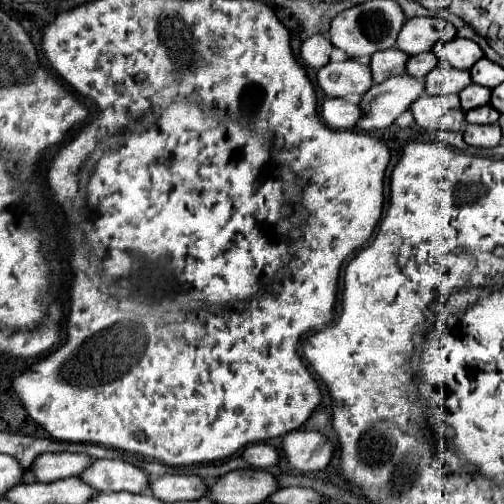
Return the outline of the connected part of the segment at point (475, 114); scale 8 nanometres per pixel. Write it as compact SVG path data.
M491 104L473 108L465 114L465 120L469 124L493 124L493 122L497 122L497 118L499 118L499 112Z

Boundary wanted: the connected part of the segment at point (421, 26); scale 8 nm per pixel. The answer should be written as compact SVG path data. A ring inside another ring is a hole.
M411 18L403 24L399 38L397 38L397 48L403 50L409 56L429 52L433 50L435 42L441 40L451 40L457 36L457 30L451 22L445 22L441 18Z

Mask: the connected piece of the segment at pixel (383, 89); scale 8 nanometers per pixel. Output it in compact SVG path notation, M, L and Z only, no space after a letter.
M401 74L387 82L373 84L361 100L363 118L357 122L361 130L379 130L391 126L409 106L425 92L425 80Z

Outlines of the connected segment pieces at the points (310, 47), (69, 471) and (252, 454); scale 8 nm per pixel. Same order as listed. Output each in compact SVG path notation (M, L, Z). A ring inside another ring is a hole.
M315 34L315 36L311 36L311 38L307 38L303 42L301 58L303 58L303 62L307 66L317 70L317 68L321 68L321 66L325 66L329 62L331 50L333 50L333 44L329 42L329 38L323 36L323 34Z
M55 452L41 454L33 462L33 472L39 482L55 482L67 476L79 476L87 466L91 466L91 456L75 454L75 452Z
M251 444L241 454L251 468L269 468L279 462L279 454L271 444Z

